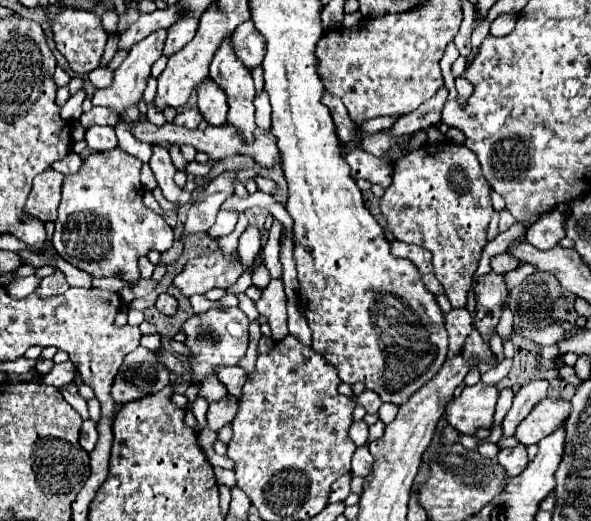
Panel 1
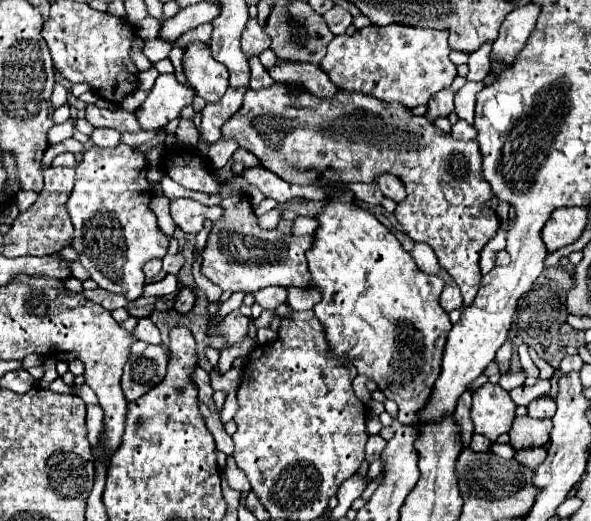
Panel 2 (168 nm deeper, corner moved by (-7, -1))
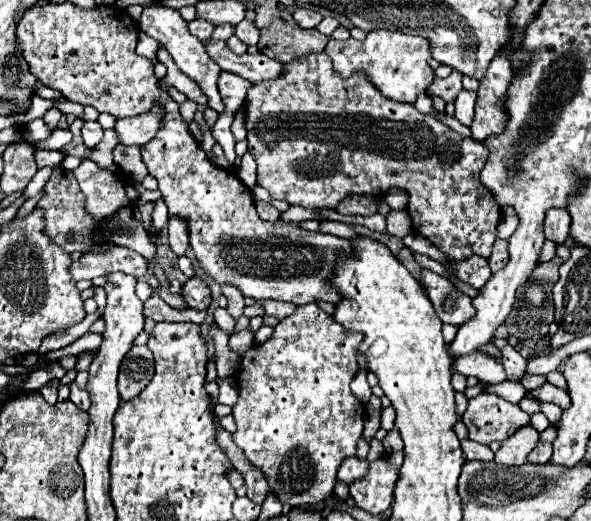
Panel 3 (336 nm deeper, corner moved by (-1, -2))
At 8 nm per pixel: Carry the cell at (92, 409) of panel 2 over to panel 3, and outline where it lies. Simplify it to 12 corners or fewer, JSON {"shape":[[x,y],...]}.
{"shape":[[75,382],[71,388],[71,400],[81,410],[89,410],[87,388],[79,388]]}

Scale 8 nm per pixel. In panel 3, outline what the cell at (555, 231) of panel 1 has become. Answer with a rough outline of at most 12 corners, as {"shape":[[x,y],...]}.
{"shape":[[551,208],[545,218],[545,238],[563,244],[571,216]]}

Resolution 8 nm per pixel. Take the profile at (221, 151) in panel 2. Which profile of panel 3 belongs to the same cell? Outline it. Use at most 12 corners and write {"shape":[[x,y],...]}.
{"shape":[[245,108],[237,110],[231,132],[237,142],[245,140]]}

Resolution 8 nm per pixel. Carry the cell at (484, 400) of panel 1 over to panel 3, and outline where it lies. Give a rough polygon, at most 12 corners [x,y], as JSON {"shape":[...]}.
{"shape":[[495,394],[471,398],[469,440],[503,442],[531,416]]}

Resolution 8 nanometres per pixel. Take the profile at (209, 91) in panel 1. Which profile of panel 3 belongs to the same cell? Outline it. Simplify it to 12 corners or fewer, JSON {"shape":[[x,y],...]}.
{"shape":[[163,4],[143,6],[139,28],[155,38],[181,72],[223,112],[217,78],[181,14]]}

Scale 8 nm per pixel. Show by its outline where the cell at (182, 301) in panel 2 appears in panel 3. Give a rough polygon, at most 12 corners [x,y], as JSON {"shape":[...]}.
{"shape":[[201,278],[187,280],[183,298],[189,308],[207,310],[211,290]]}

